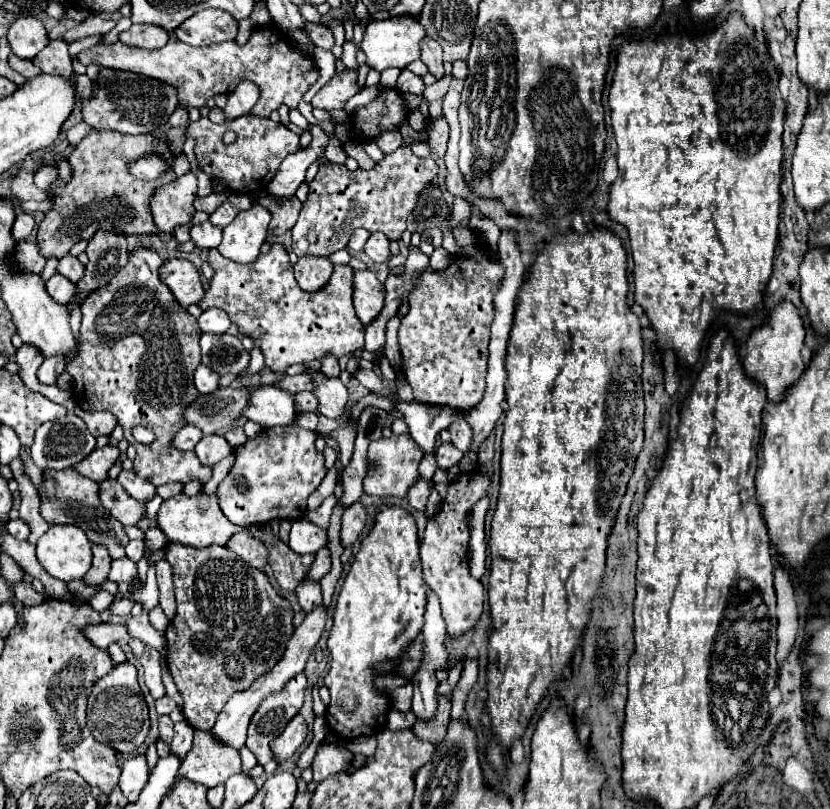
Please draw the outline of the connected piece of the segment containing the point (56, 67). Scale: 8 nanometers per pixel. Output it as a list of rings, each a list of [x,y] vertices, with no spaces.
[[[49,41],[49,45],[33,59],[33,63],[49,75],[61,75],[61,77],[71,77],[71,55],[67,49],[65,41]]]

